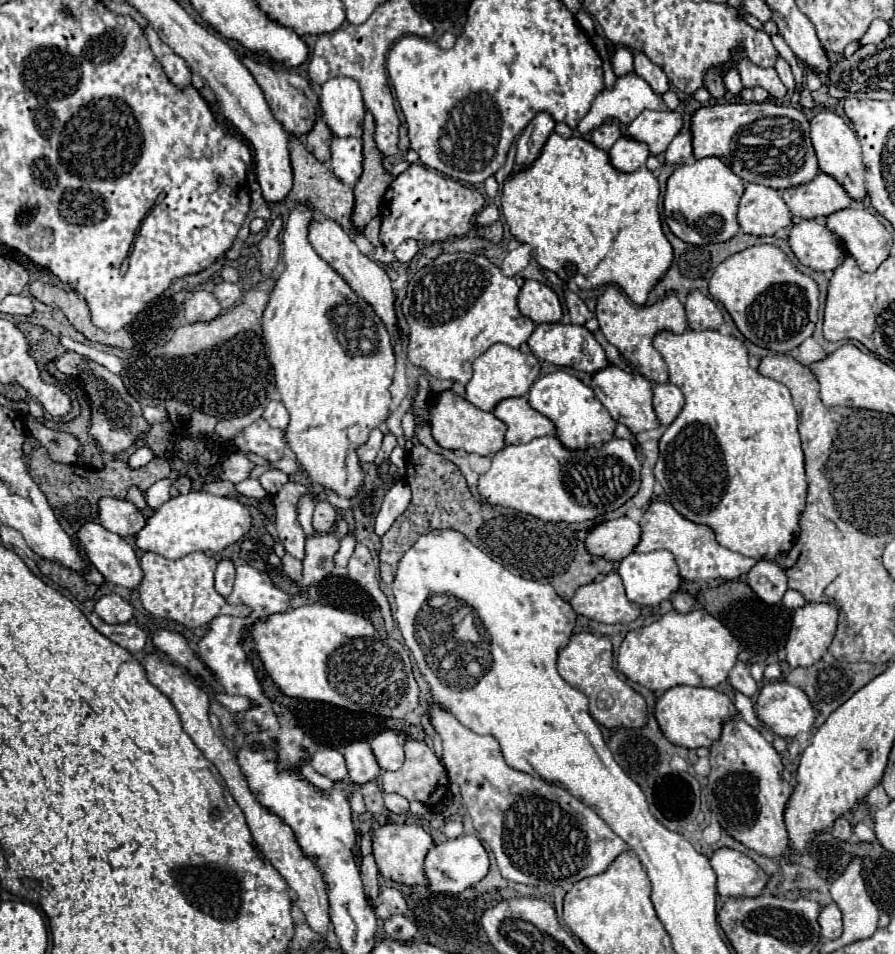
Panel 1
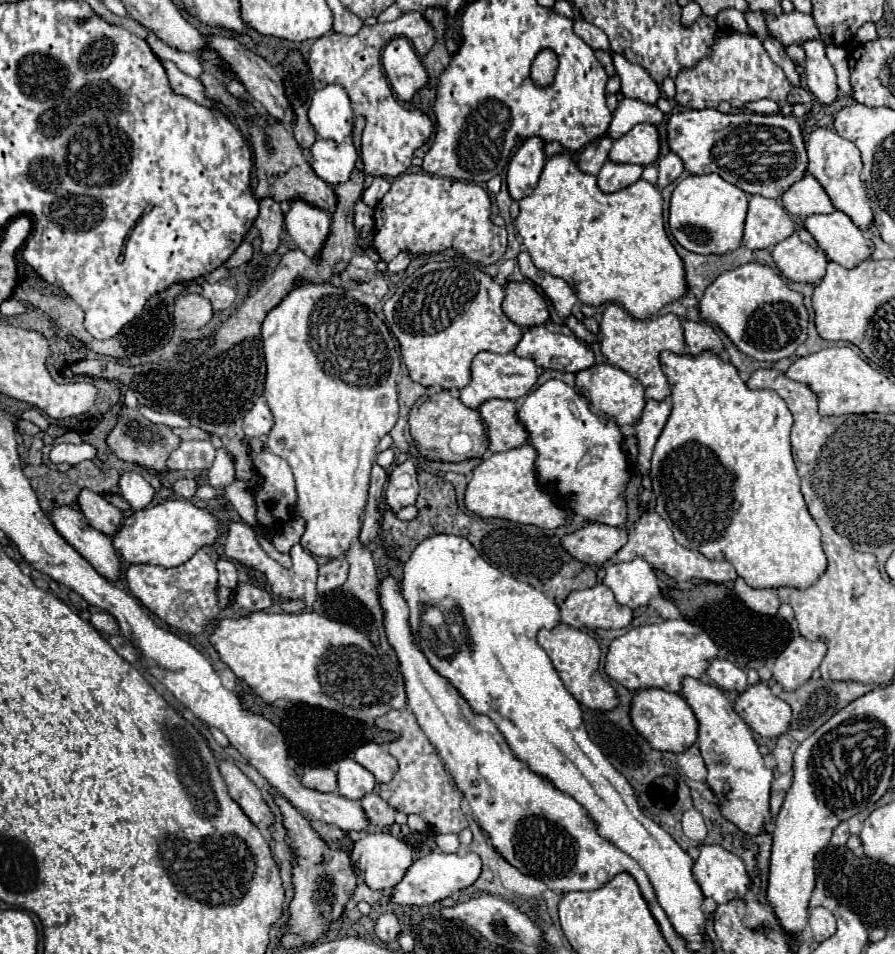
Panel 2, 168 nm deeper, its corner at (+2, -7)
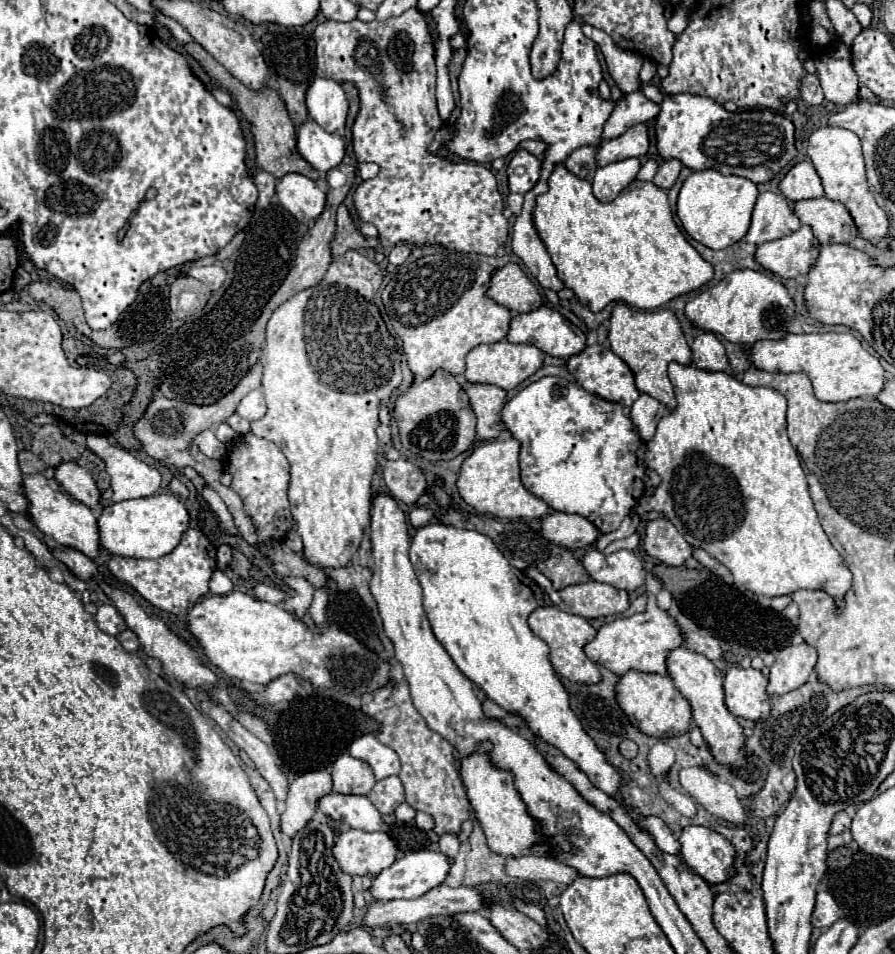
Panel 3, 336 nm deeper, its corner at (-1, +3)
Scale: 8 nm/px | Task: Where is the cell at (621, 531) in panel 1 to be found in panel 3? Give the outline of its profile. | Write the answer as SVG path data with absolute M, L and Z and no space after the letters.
M555 512L541 518L541 534L553 544L573 550L591 546L597 540L599 530L579 514Z

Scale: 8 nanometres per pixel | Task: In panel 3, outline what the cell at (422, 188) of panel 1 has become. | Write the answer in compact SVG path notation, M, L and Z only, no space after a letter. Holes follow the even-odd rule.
M411 8L405 14L401 14L397 18L389 18L385 22L379 22L379 20L373 20L373 22L361 22L361 20L335 22L335 20L325 20L325 22L317 24L313 36L315 36L315 44L317 44L315 46L315 75L321 78L335 80L335 82L349 80L359 90L359 114L357 114L355 124L353 124L353 154L355 154L355 158L359 162L365 160L365 162L375 162L379 166L379 174L373 180L363 180L355 188L355 192L353 192L353 206L355 206L355 212L357 212L359 222L367 222L367 224L373 224L377 228L380 245L385 250L391 250L391 246L395 246L397 242L407 242L407 244L419 244L419 246L423 246L423 244L439 244L443 248L457 250L457 252L477 252L477 254L493 256L497 252L497 248L509 236L509 224L507 224L507 220L503 216L503 198L501 198L501 194L497 190L497 180L495 180L493 172L489 168L485 168L483 164L453 164L451 158L435 156L435 154L429 152L429 144L431 144L435 132L439 130L439 114L437 114L437 108L435 108L435 54L433 54L433 38L429 34L427 22L421 16L421 12L417 8ZM395 40L405 40L407 44L413 46L411 48L411 54L407 58L407 64L401 64L401 60L397 56L393 56L391 44Z

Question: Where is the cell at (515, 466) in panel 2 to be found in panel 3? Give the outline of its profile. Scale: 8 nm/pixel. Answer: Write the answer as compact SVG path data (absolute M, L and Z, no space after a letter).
M509 438L505 442L491 442L477 446L461 464L457 476L457 490L461 498L473 506L479 514L491 514L497 518L543 518L549 506L523 488L519 478L519 442Z

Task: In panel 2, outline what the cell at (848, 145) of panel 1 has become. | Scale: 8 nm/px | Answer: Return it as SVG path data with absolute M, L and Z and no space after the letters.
M816 128L808 136L806 150L808 150L808 172L822 184L836 210L842 210L852 218L852 222L858 228L866 230L872 224L872 210L868 204L864 182L860 180L860 170L862 170L860 150L852 142L844 140L842 136L838 136L828 128Z

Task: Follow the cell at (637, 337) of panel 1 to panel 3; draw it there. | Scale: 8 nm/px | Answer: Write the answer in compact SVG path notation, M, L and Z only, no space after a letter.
M617 304L611 314L611 330L609 330L611 350L633 370L635 386L639 392L645 392L667 406L667 410L675 410L675 394L673 386L667 378L669 362L679 362L683 366L691 364L691 350L681 332L681 326L671 310L655 310L643 312L635 310L627 304Z

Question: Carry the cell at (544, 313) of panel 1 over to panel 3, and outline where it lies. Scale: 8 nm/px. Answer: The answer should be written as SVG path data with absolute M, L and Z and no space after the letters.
M509 262L491 274L491 286L485 294L497 304L515 312L535 310L543 304L537 286L515 262Z

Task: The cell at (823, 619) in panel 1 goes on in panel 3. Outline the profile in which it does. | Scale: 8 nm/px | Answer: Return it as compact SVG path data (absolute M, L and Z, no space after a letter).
M805 642L799 646L787 646L779 650L775 664L771 666L767 694L781 696L803 686L815 668L817 654Z

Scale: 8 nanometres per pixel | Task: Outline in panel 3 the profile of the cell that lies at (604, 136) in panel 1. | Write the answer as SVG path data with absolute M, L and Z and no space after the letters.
M583 146L583 148L575 150L575 152L567 158L565 168L567 168L569 172L573 172L575 176L591 182L595 170L597 170L597 166L595 166L595 152L597 152L597 148L593 148L593 146Z

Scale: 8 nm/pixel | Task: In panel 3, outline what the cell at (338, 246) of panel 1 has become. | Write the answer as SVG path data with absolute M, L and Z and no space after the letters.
M297 172L279 178L275 194L281 206L299 222L311 222L319 218L325 206L325 192L317 186L317 182Z

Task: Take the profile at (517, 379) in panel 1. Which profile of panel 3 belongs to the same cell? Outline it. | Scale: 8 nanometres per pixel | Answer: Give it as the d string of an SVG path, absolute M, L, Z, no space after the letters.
M501 340L495 344L479 344L465 358L465 362L467 362L465 380L473 382L473 384L477 384L477 382L493 384L503 390L513 390L517 384L521 384L523 380L527 380L531 374L535 374L541 368L543 356L545 354L539 348L535 348L533 344L511 344L507 340Z

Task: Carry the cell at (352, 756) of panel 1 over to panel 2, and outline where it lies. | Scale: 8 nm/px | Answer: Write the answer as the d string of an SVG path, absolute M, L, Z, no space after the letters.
M342 758L338 762L338 790L348 800L360 800L376 786L376 778L354 758Z

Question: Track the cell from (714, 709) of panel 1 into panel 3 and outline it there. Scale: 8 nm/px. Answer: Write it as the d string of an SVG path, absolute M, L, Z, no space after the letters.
M629 670L615 684L615 698L621 706L621 710L627 714L629 722L647 736L669 738L675 734L685 734L689 730L691 706L681 696L681 692L673 686L669 676L643 674L637 670Z

